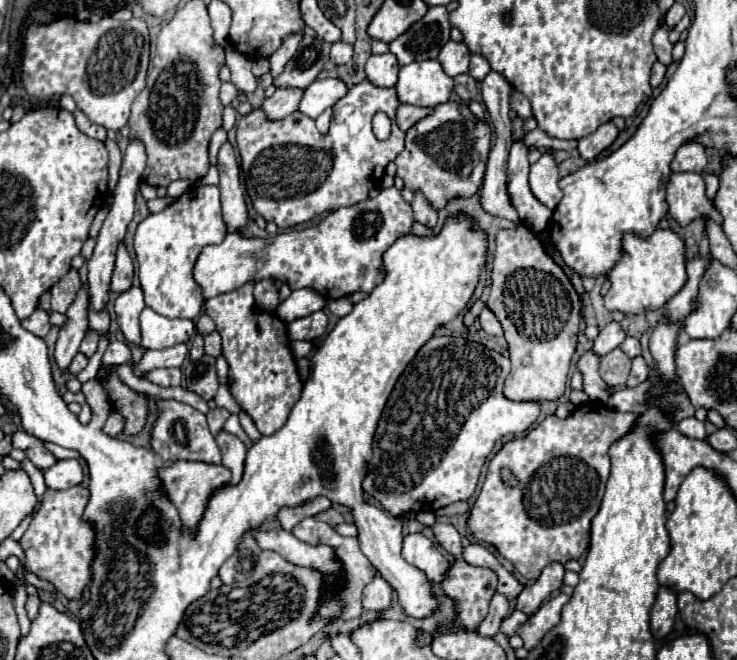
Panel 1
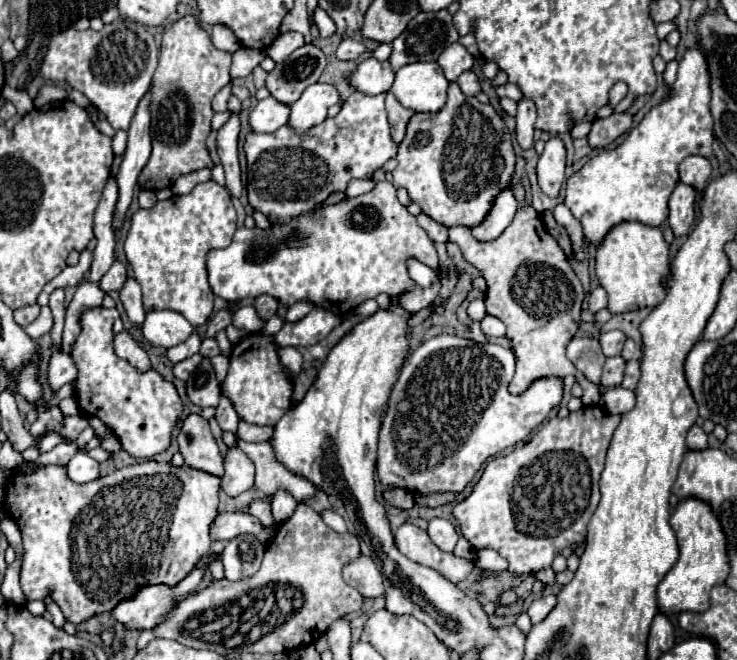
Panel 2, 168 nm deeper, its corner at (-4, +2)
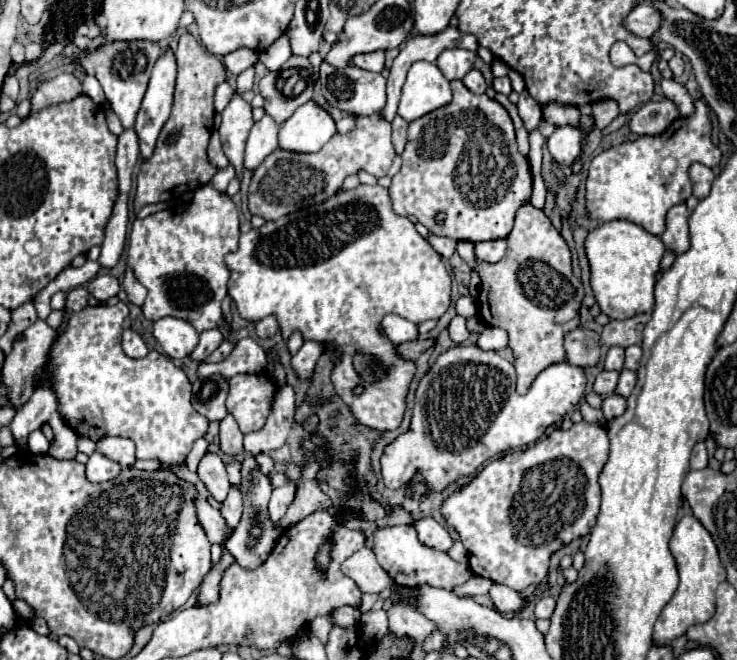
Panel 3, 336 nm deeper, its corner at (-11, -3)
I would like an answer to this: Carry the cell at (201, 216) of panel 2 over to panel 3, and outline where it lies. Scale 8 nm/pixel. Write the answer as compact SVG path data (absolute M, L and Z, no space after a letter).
M210 185L194 191L194 199L180 207L164 209L144 219L136 219L130 233L128 267L148 289L142 313L148 321L166 315L192 323L202 333L216 329L222 321L222 299L226 297L228 269L224 257L238 249L240 217L234 201Z

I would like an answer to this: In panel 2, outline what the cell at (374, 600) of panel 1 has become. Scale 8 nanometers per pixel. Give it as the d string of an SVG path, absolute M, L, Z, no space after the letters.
M361 554L343 568L343 578L349 586L357 588L365 598L377 598L383 596L383 574L375 566L375 562Z

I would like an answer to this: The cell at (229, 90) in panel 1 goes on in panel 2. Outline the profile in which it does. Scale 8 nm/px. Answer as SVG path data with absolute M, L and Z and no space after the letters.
M225 86L215 98L213 98L213 112L225 112L227 110L227 98L231 94L231 86Z

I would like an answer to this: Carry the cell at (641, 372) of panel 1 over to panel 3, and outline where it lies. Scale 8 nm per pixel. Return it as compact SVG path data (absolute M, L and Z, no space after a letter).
M622 369L620 381L618 381L618 387L616 387L616 393L622 395L622 397L628 397L634 387L636 387L636 373L634 371L628 371L628 369Z

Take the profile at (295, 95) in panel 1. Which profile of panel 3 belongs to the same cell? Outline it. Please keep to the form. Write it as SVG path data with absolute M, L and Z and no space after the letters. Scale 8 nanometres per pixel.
M264 115L260 121L254 123L244 155L244 167L256 169L276 147L278 147L278 131L280 125L272 121L272 117Z

